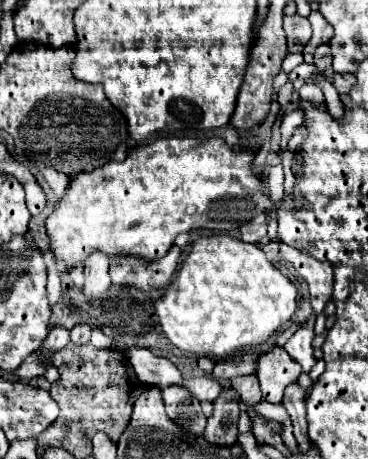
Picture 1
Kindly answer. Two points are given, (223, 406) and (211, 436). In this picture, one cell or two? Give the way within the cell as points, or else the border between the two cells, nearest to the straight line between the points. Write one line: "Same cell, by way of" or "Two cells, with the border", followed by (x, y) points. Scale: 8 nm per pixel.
Same cell, by way of (215, 421)

